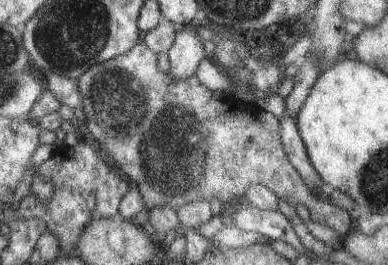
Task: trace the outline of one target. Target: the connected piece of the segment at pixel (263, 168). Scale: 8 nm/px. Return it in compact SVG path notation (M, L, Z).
M142 39L130 48L130 50L107 61L102 61L101 63L91 66L85 73L82 73L77 78L77 85L82 95L82 106L84 114L86 115L86 128L89 129L90 136L94 138L96 146L106 155L106 158L122 172L126 180L130 182L130 185L136 186L140 191L146 210L154 208L155 206L168 206L168 208L177 211L181 206L189 202L210 202L212 198L218 198L222 204L225 202L243 201L245 192L250 185L262 185L274 192L279 199L285 200L294 207L297 207L298 204L307 206L312 221L334 228L342 240L345 234L354 227L354 220L344 209L333 205L326 197L314 196L309 191L303 178L298 174L298 171L290 164L288 155L285 153L281 141L280 119L278 119L278 117L273 113L258 108L254 104L244 104L238 95L232 93L227 93L220 99L216 98L214 91L202 85L195 74L190 75L184 80L176 80L169 72L160 71L157 67L157 54L152 52L152 50L144 44Z

